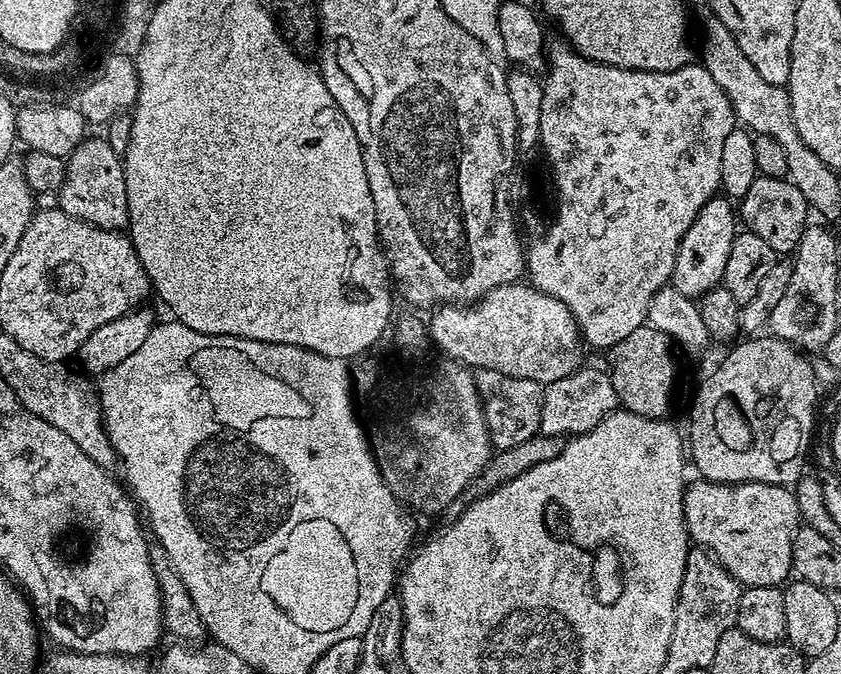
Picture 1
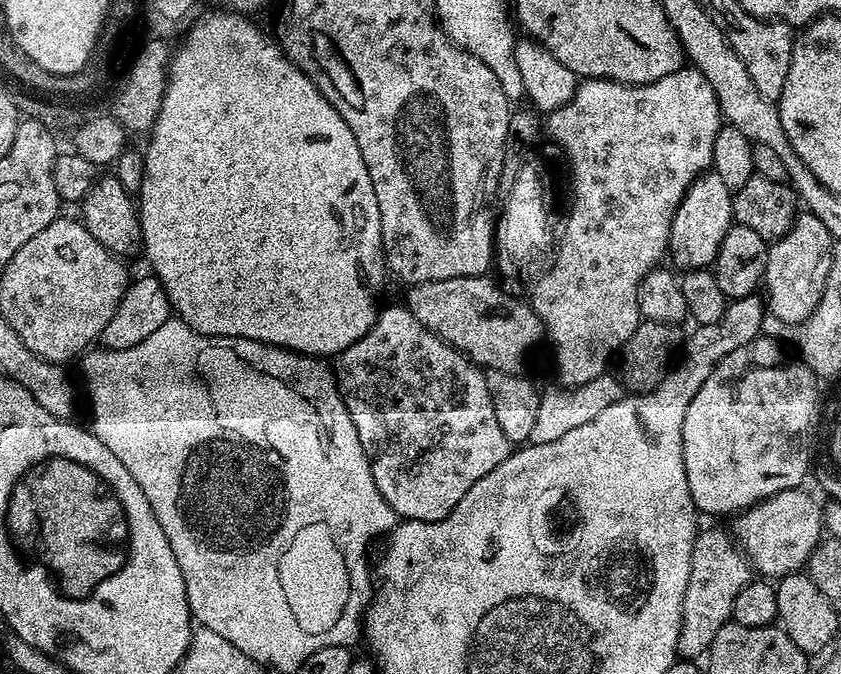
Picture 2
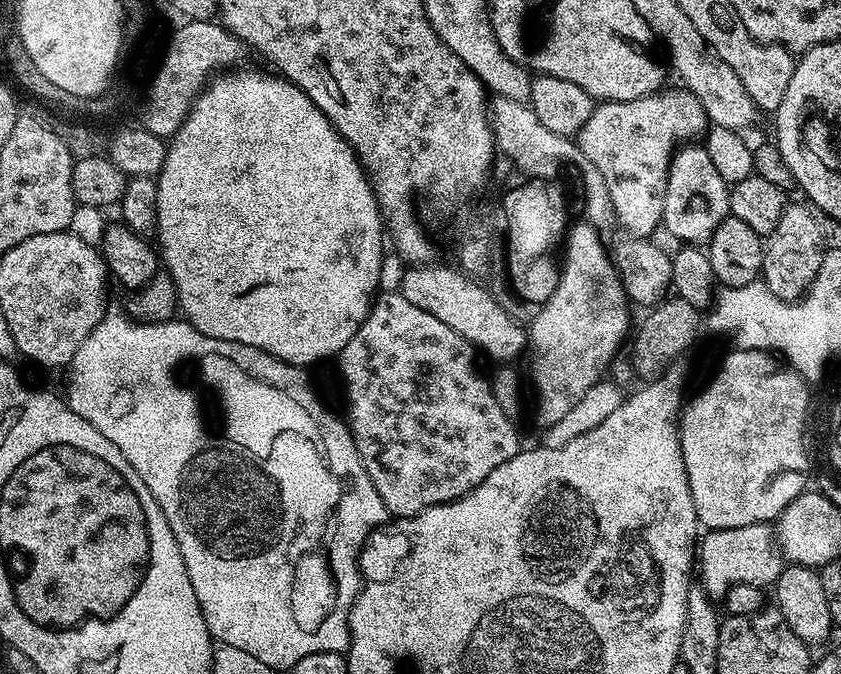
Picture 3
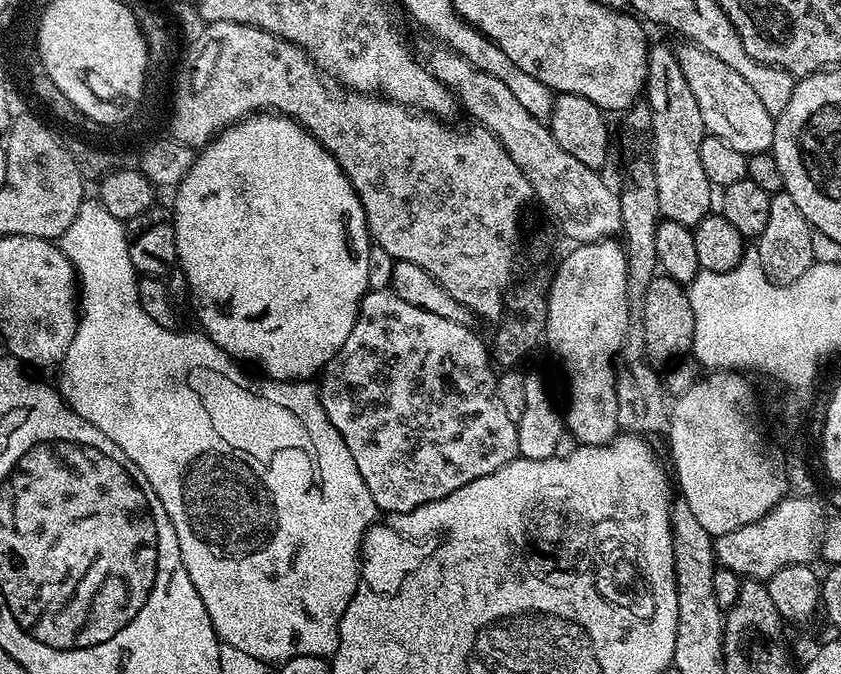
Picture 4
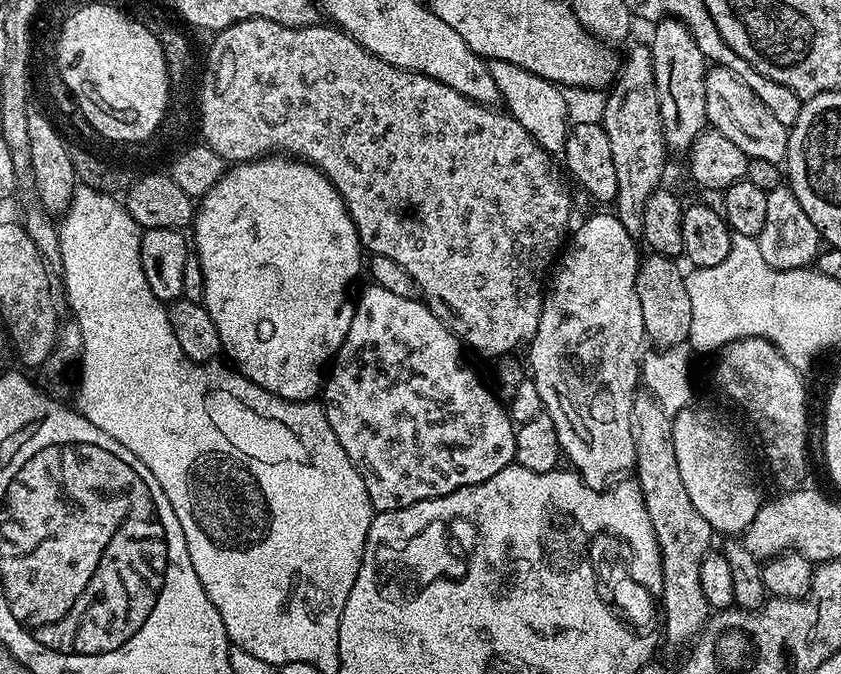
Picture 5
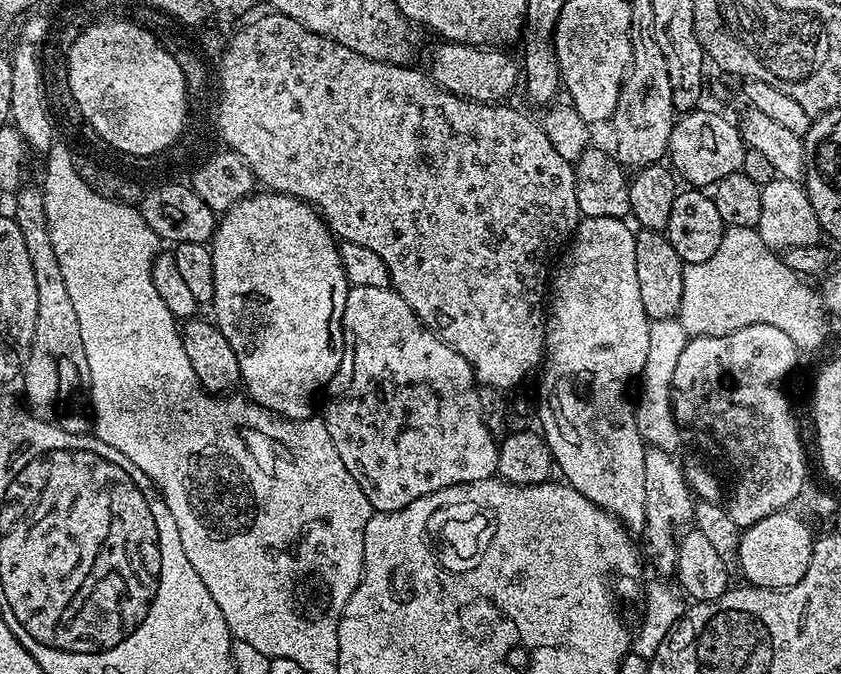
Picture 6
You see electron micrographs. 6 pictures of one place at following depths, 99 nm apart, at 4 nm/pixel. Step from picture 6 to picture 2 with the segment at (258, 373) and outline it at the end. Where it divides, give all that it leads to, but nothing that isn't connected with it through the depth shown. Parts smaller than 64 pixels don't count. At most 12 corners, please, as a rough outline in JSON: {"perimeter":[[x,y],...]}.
{"perimeter":[[255,19],[173,51],[140,243],[195,332],[339,357],[378,198]]}

